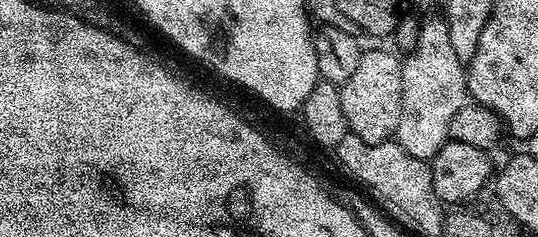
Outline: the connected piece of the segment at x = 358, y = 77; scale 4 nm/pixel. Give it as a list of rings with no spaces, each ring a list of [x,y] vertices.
[[[368,50],[361,53],[354,76],[340,86],[342,113],[354,136],[362,136],[366,144],[387,142],[395,135],[402,116],[402,62],[388,50]]]

